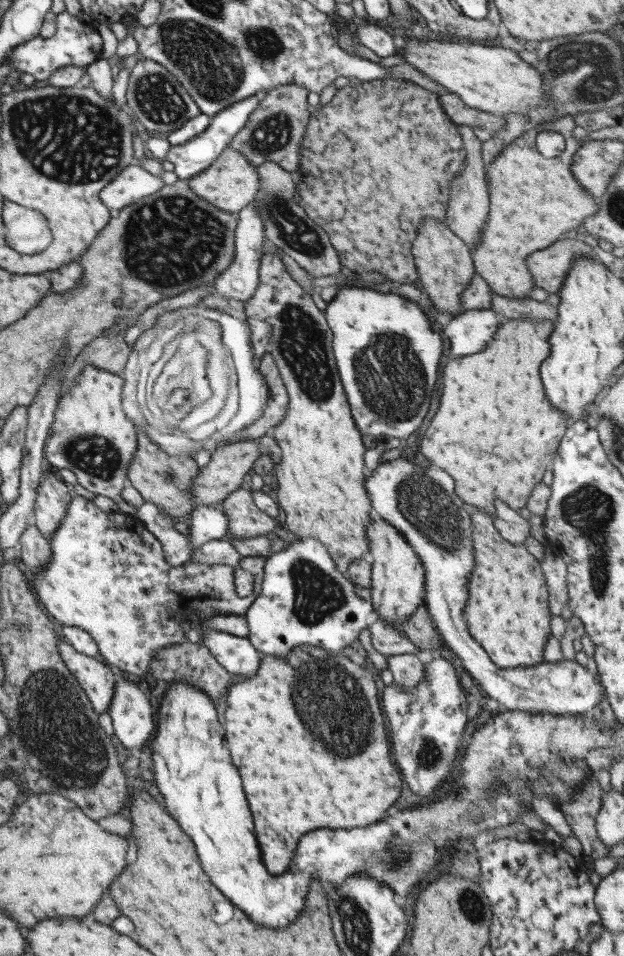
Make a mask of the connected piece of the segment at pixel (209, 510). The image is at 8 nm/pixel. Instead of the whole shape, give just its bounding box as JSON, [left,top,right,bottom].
[185,505,228,548]

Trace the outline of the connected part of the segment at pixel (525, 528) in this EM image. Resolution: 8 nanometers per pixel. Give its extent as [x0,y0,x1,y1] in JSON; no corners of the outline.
[492,500,530,545]

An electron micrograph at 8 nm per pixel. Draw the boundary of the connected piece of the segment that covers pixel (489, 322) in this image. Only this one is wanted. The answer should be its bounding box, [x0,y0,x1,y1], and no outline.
[442,308,500,358]

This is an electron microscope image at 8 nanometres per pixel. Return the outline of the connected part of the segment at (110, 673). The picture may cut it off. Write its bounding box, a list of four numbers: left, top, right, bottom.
[57,639,118,715]

